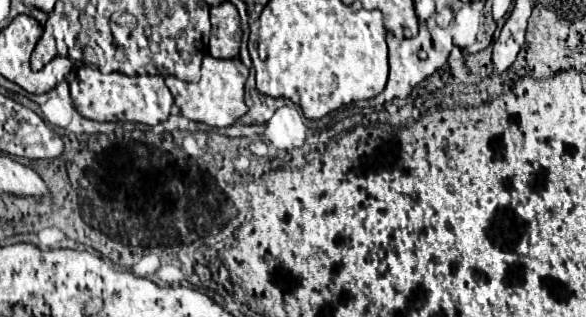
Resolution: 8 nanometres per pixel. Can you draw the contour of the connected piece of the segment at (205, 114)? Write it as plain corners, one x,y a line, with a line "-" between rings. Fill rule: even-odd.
207,54
202,61
202,76
199,82
183,82
175,76
167,76
165,84
171,90
175,104
179,106
185,118
209,124
213,128
227,128
235,124
241,116
245,116
249,110
243,100
243,92
245,92
243,88
245,88
247,76
249,76
249,70
239,58
219,60

